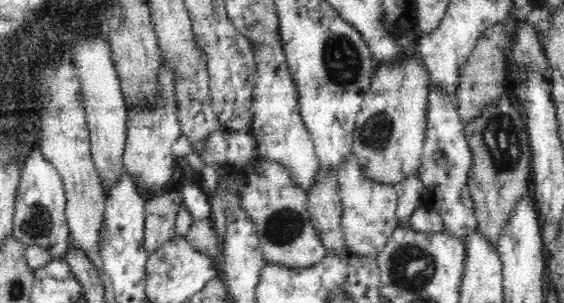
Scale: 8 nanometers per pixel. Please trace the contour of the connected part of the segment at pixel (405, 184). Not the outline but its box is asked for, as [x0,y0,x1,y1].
[394,173,424,227]

